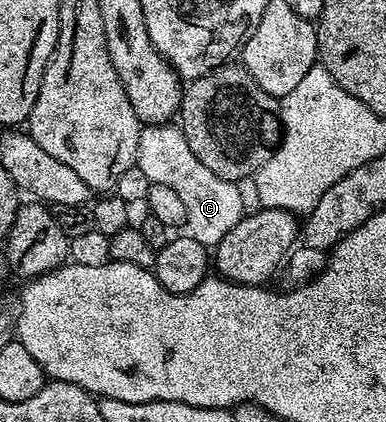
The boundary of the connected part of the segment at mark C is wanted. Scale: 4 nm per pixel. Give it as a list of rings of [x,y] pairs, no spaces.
[[[146,125],[139,136],[135,165],[141,169],[143,176],[147,176],[150,184],[167,184],[167,188],[173,189],[182,198],[187,208],[185,226],[188,237],[199,240],[199,244],[206,248],[216,247],[247,213],[243,199],[239,197],[237,183],[215,176],[211,168],[199,164],[199,156],[191,152],[191,144],[187,144],[180,125]]]

